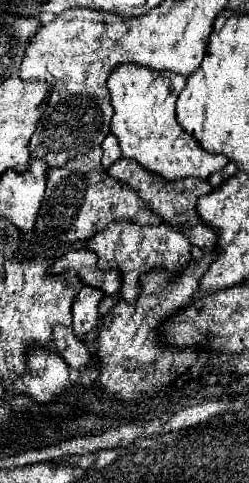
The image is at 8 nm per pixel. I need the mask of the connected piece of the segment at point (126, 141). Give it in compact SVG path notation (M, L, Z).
M137 63L117 65L109 79L107 89L111 93L111 105L115 115L111 119L111 131L117 135L123 157L135 159L147 171L175 181L181 177L207 179L211 173L221 171L227 165L227 157L211 153L195 141L193 135L183 131L175 117L175 101L185 87L187 77L173 71L153 71Z

